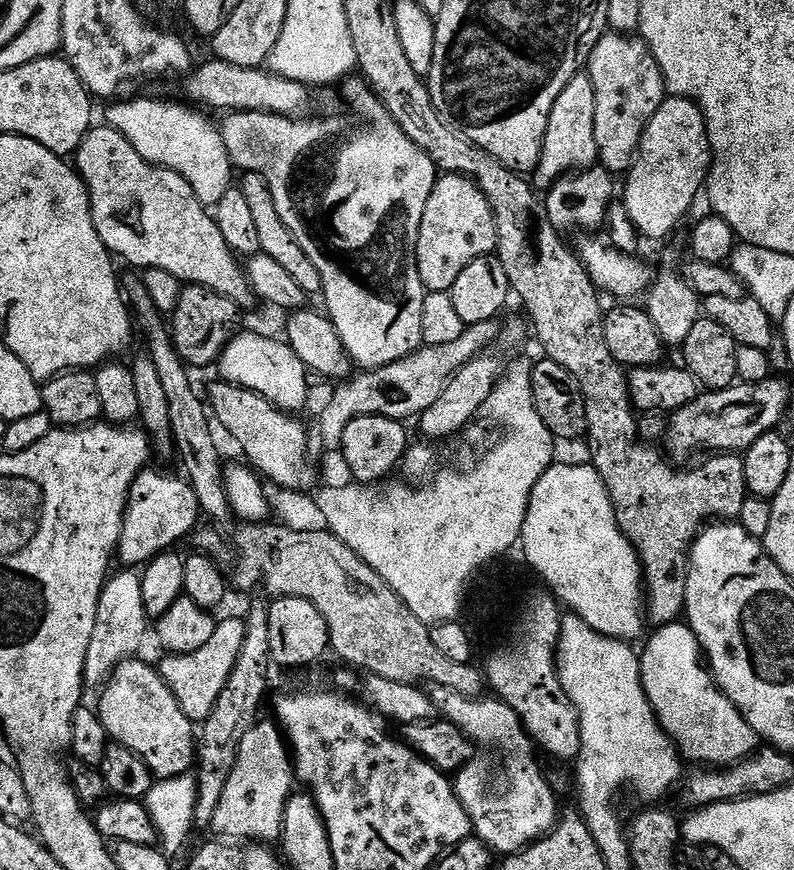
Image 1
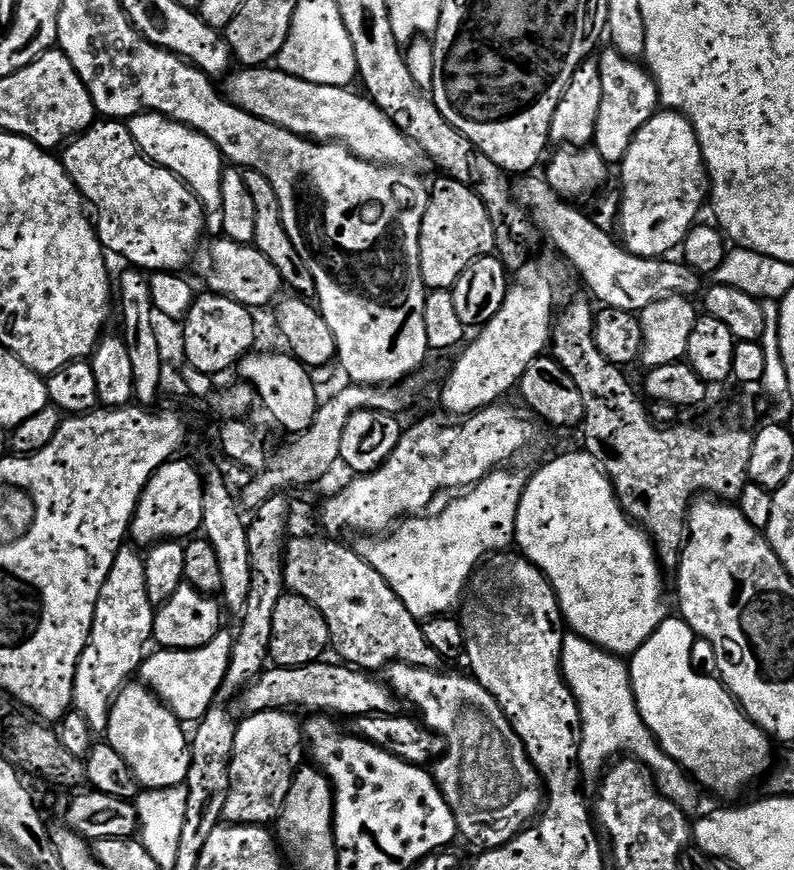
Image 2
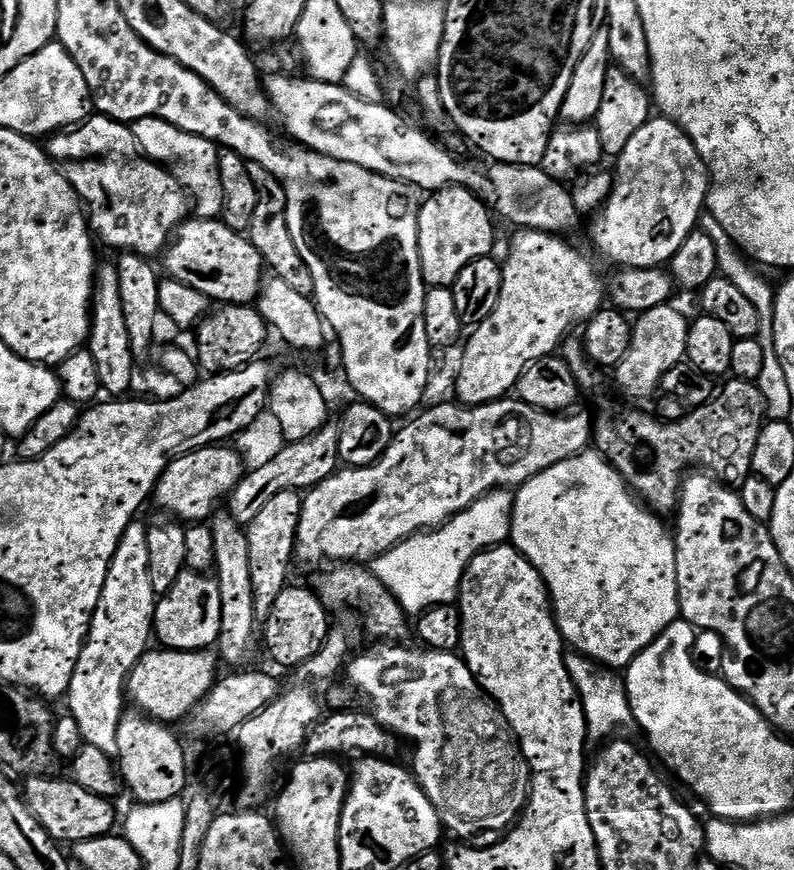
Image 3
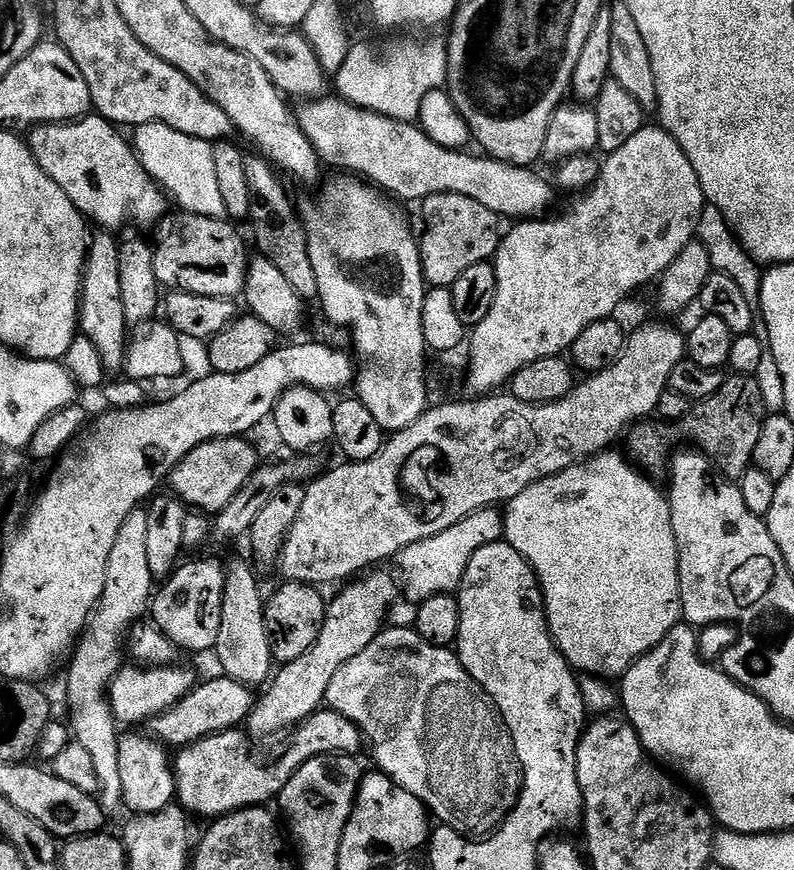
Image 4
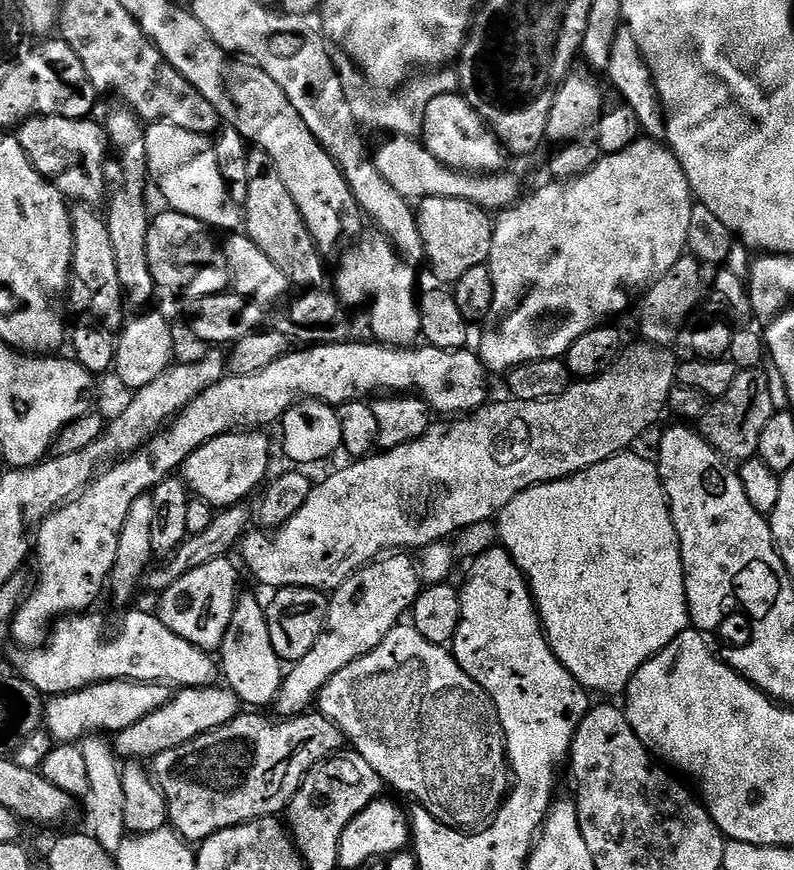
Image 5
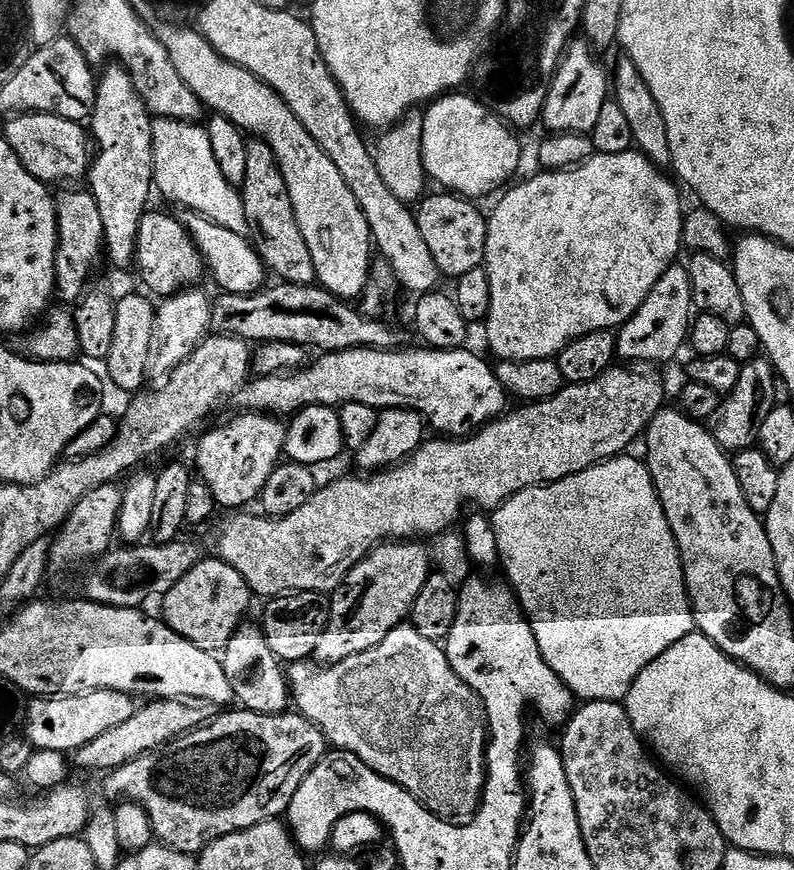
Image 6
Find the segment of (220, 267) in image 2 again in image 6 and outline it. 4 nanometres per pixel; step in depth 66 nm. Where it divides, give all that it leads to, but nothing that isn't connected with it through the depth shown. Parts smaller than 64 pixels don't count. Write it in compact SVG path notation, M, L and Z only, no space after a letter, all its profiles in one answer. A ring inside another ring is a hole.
M149 210L145 212L138 226L138 246L136 247L135 271L140 271L140 280L149 288L153 297L167 298L178 292L191 289L206 276L203 254L193 242L192 236L175 215Z

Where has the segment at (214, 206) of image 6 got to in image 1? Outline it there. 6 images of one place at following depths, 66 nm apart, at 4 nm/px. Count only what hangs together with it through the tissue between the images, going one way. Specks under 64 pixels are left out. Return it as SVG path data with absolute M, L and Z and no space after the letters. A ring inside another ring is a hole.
M132 99L113 103L109 107L113 108L108 112L107 127L122 133L130 146L142 154L146 163L171 168L173 172L187 178L196 189L197 196L204 198L207 197L207 192L212 192L211 199L220 200L233 183L234 165L220 136L219 127L215 123L212 125L203 116L203 111L192 106L183 108L168 100Z

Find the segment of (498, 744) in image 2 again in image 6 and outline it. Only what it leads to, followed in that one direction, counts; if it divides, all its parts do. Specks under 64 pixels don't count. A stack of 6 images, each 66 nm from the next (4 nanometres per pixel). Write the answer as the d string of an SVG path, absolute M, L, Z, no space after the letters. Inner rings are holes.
M401 626L390 630L390 634L386 634L386 638L382 638L382 642L378 642L378 646L374 646L362 654L354 654L354 658L346 658L342 662L327 666L313 666L308 662L296 662L287 669L286 675L295 711L299 712L301 716L305 716L310 722L314 722L314 726L318 726L318 730L322 730L322 734L333 749L354 754L362 762L366 762L366 766L370 766L370 770L374 770L382 778L406 789L423 808L430 810L440 820L467 822L475 816L476 811L480 809L480 800L484 796L484 784L488 781L488 741L490 739L488 715L484 709L482 698L478 698L478 694L474 694L474 690L470 690L470 686L466 686L466 682L462 682L462 678L458 678L458 674L454 674L448 661L447 651L437 641L422 638L422 634L418 634L418 630L414 630L411 626Z

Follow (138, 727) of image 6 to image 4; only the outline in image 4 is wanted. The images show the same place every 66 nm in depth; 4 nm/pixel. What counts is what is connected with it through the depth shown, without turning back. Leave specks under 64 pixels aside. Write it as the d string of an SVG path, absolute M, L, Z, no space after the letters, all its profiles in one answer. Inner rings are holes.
M216 674L213 680L197 683L182 702L175 704L170 710L149 720L146 732L153 740L169 750L179 750L190 744L197 744L207 736L219 732L228 732L231 728L240 728L252 713L252 707L258 699L253 689L245 684L234 682L229 676Z

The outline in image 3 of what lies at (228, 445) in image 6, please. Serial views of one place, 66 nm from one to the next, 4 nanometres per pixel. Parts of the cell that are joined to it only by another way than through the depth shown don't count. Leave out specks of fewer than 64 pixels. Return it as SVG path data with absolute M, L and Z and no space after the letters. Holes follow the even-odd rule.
M235 447L199 448L186 453L185 456L177 456L168 463L162 478L156 484L154 504L156 500L157 506L162 511L172 515L169 517L179 518L189 525L202 524L211 521L221 502L232 495L245 474L246 461Z

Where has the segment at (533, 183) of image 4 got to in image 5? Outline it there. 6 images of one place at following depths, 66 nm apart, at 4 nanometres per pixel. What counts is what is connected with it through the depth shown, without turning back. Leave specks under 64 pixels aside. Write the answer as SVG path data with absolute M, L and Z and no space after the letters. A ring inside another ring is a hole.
M400 138L395 142L388 142L392 144L384 144L380 149L375 149L374 159L376 162L376 168L378 170L382 170L382 178L386 178L386 182L390 182L390 186L394 186L394 190L398 190L398 194L402 194L404 197L408 199L410 202L419 202L421 200L425 200L427 196L441 196L442 198L462 198L463 200L469 200L470 202L474 202L480 208L486 208L489 210L503 210L510 207L511 204L516 203L517 200L521 199L522 191L520 192L520 180L516 176L511 176L508 173L508 170L501 170L498 172L489 172L487 174L469 174L458 168L449 168L446 164L440 164L438 162L438 158L434 158L434 154L430 154L430 150L425 148L423 143L419 139L416 138Z

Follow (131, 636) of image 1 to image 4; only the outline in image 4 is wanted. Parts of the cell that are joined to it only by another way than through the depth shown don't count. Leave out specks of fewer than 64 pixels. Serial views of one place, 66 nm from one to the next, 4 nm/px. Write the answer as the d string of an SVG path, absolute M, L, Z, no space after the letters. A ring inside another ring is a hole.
M143 507L135 508L130 518L122 522L122 530L118 530L118 538L110 550L110 562L106 562L106 586L102 590L102 598L97 602L96 610L75 647L76 654L68 670L68 704L72 707L70 732L75 743L84 747L90 758L94 758L94 770L100 783L98 801L105 813L121 811L124 803L122 777L118 771L121 733L116 715L112 713L112 705L108 702L108 688L120 669L125 667L130 633L143 621L140 620L143 616L145 619L154 595L154 578L146 559L149 526L148 514Z

